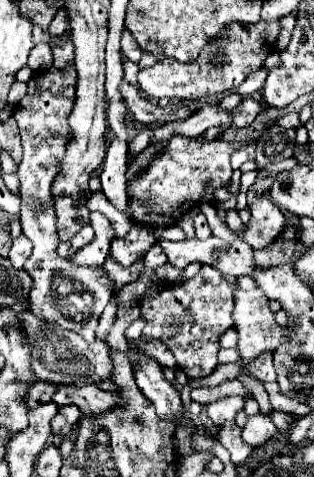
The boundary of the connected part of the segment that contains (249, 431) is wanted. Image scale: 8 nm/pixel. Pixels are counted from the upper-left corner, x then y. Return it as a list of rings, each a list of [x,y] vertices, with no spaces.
[[[258,413],[254,417],[248,417],[246,427],[242,429],[242,439],[252,447],[260,447],[264,441],[268,441],[268,437],[272,437],[272,433],[276,433],[274,423]]]

